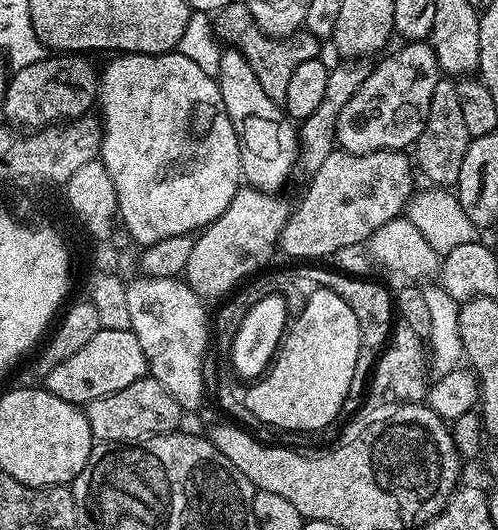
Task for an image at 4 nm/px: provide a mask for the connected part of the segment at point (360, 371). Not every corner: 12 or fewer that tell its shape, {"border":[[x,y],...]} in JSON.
{"border":[[313,267],[359,322],[359,363],[342,414],[365,404],[395,324],[395,297],[377,281]]}

